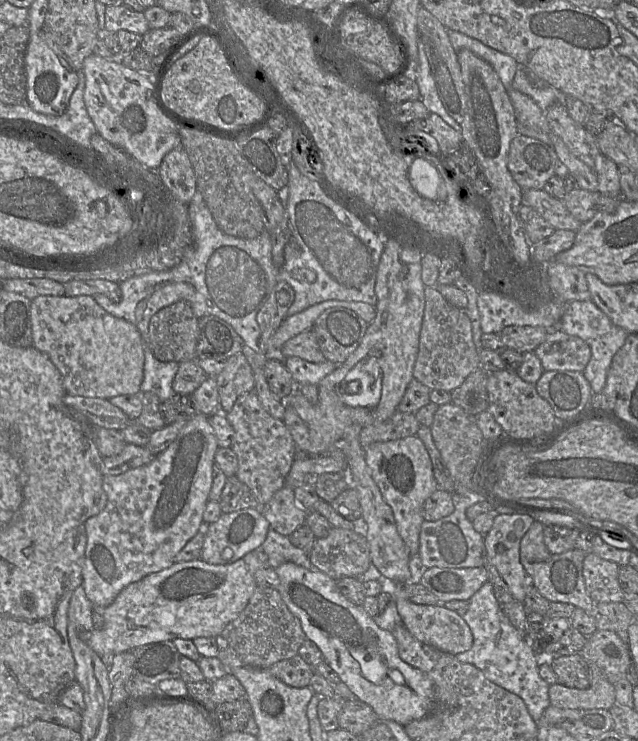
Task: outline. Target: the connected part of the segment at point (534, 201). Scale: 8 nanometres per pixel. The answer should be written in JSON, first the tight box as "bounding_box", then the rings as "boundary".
{"bounding_box":[522,189,583,231],"boundary":[[[543,189],[523,190],[522,205],[532,207],[555,230],[577,231],[583,223],[567,210],[563,199],[547,194]]]}

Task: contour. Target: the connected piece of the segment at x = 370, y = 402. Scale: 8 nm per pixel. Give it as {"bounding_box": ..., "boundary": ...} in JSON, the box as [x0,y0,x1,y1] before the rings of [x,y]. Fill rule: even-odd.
{"bounding_box":[339,358,382,409],"boundary":[[[366,358],[353,367],[348,373],[348,379],[359,382],[359,392],[347,394],[345,391],[339,394],[339,399],[349,407],[363,407],[374,409],[381,398],[382,373],[373,358]]]}

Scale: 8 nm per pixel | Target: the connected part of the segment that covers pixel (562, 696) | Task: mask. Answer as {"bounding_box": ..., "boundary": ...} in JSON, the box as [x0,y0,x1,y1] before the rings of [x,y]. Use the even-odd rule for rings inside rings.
{"bounding_box":[549,663,616,709],"boundary":[[[587,663],[590,687],[575,689],[559,683],[549,686],[551,706],[562,709],[606,709],[616,704],[614,686],[607,680],[602,671],[592,663]]]}

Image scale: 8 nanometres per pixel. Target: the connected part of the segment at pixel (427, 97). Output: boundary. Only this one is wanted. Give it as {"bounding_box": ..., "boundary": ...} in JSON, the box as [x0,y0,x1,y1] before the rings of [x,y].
{"bounding_box":[416,34,462,132],"boundary":[[[418,34],[418,68],[416,70],[416,82],[420,91],[420,100],[430,113],[439,115],[450,127],[457,132],[462,127],[447,113],[438,92],[434,77],[431,73],[429,62]]]}

